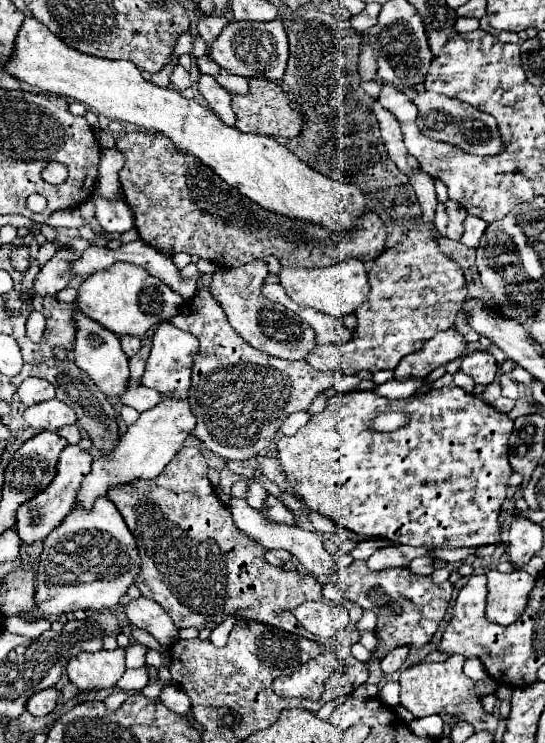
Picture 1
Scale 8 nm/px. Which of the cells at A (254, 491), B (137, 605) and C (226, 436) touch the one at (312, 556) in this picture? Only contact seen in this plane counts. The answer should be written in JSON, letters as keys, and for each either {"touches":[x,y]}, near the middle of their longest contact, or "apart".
{"A":{"touches":[250,505]},"B":"apart","C":"apart"}

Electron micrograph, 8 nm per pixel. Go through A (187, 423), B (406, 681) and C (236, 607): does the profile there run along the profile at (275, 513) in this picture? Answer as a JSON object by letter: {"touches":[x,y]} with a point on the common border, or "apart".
{"A":"apart","B":"apart","C":"apart"}

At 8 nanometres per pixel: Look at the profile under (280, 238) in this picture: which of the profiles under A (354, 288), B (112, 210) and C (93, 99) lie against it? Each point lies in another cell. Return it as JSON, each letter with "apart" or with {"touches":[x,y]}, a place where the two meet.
{"A":{"touches":[343,260]},"B":{"touches":[131,210]},"C":{"touches":[241,192]}}

